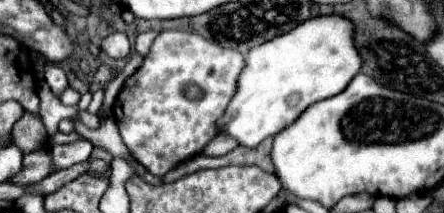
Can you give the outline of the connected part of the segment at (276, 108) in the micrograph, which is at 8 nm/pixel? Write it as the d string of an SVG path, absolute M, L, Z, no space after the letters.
M314 17L266 45L250 49L246 65L238 77L234 99L218 119L220 133L254 149L266 137L272 137L292 125L310 105L338 95L358 73L360 57L350 45L350 21L344 17Z

